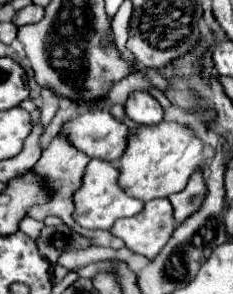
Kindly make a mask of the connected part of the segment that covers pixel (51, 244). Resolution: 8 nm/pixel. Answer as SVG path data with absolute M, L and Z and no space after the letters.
M66 224L62 226L44 226L42 236L38 240L38 250L42 252L42 256L54 264L56 258L64 252L64 250L74 250L74 248L88 248L92 246L92 240L82 236L80 232L74 232L72 228L68 228Z

